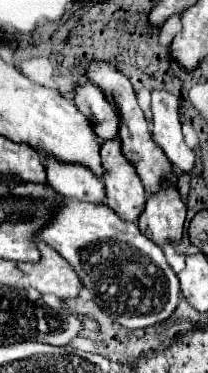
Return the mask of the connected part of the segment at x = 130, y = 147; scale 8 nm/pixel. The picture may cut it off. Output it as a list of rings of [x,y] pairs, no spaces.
[[[93,63],[87,71],[89,79],[99,85],[107,97],[107,101],[111,101],[115,105],[115,109],[119,111],[119,117],[121,117],[121,125],[119,125],[119,137],[121,137],[121,151],[123,151],[123,157],[135,167],[145,191],[149,195],[153,193],[159,193],[163,189],[163,183],[169,183],[173,187],[177,187],[177,175],[173,173],[173,165],[167,161],[167,157],[163,155],[163,151],[153,143],[151,139],[151,133],[147,129],[147,121],[145,121],[145,115],[137,103],[137,95],[129,83],[129,79],[119,73],[115,67],[107,65],[107,63]]]

